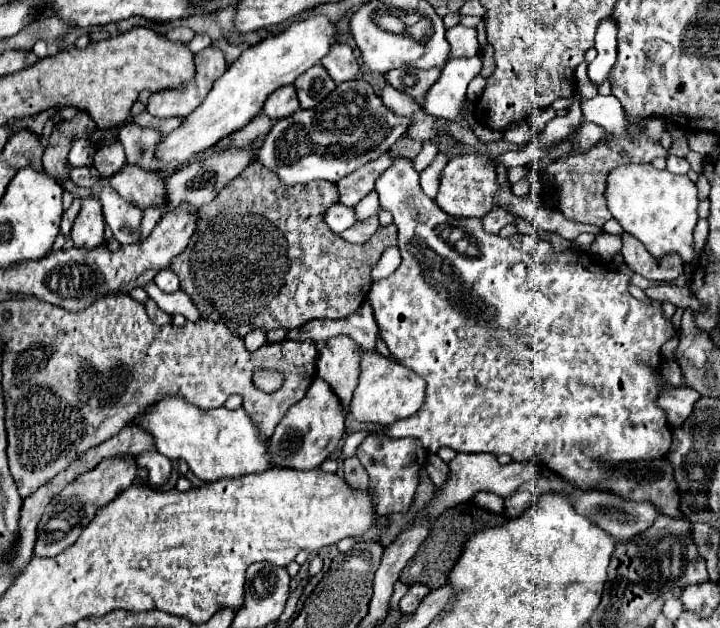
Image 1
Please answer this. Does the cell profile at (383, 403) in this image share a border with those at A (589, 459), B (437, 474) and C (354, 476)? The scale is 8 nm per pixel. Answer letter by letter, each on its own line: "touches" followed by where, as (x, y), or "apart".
A: touches (425, 391)
B: apart
C: apart

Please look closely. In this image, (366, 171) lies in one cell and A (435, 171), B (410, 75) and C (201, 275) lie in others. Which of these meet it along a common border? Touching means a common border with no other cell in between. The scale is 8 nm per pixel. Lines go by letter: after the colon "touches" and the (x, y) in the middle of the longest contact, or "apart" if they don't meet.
A: apart
B: apart
C: touches (338, 191)

